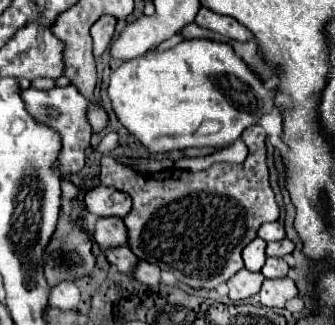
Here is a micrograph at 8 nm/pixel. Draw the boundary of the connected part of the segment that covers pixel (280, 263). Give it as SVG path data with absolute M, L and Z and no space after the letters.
M268 258L262 268L262 274L266 278L284 278L288 274L288 264L282 258Z

